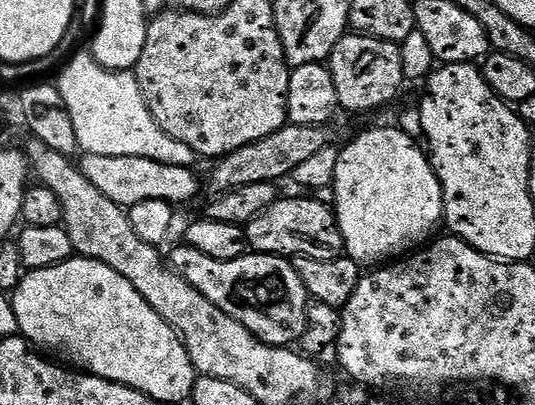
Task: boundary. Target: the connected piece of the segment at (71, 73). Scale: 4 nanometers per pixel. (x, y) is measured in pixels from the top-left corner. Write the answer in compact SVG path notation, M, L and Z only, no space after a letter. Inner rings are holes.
M88 50L77 51L63 68L58 87L84 152L150 158L154 162L166 162L170 166L183 168L192 168L194 162L197 163L196 152L190 150L190 146L170 138L170 134L166 134L158 122L154 122L132 72L106 70Z

